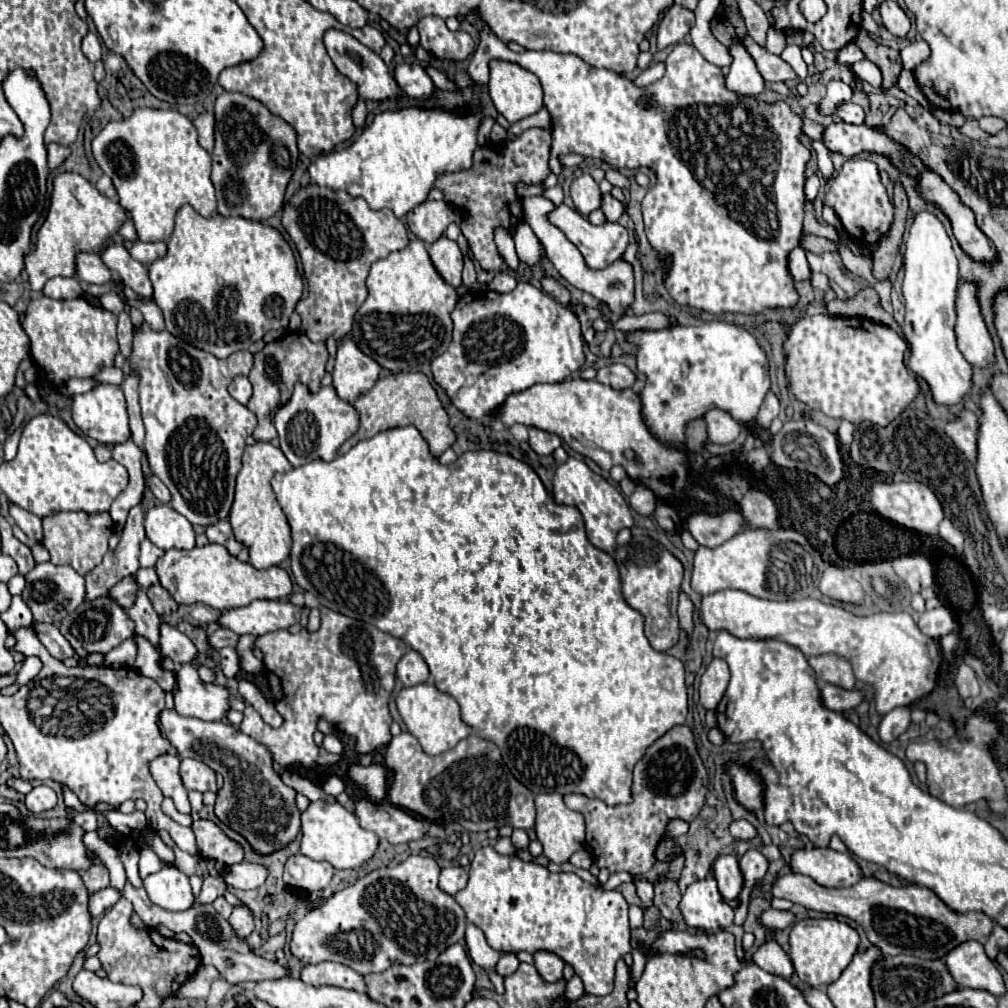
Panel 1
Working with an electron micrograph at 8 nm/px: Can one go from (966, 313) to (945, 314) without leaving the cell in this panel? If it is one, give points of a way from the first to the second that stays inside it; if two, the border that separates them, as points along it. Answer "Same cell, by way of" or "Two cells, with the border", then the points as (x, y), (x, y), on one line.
Two cells, with the border (960, 282), (956, 296), (957, 320), (955, 331), (961, 353), (974, 366)

